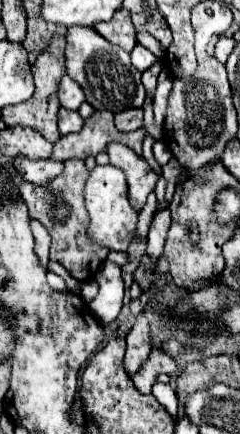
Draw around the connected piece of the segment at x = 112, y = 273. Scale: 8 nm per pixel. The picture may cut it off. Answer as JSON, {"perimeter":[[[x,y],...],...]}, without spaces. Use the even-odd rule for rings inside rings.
{"perimeter":[[[106,261],[100,271],[96,273],[96,281],[100,285],[98,295],[88,303],[94,315],[102,325],[112,323],[120,309],[122,309],[122,297],[124,297],[124,283],[120,275],[120,267],[116,263]]]}

